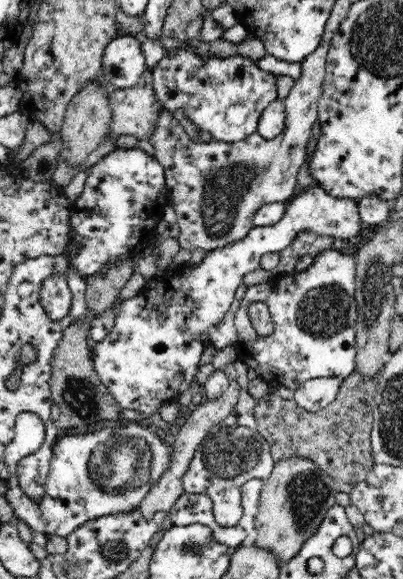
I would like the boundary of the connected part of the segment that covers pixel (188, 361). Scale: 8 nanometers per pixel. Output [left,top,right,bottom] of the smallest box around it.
[90,185,360,417]

